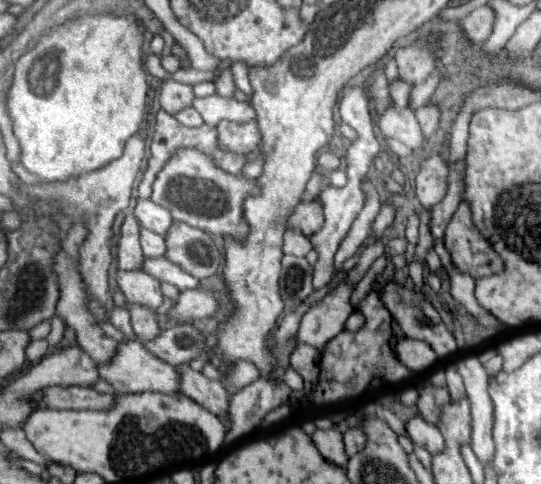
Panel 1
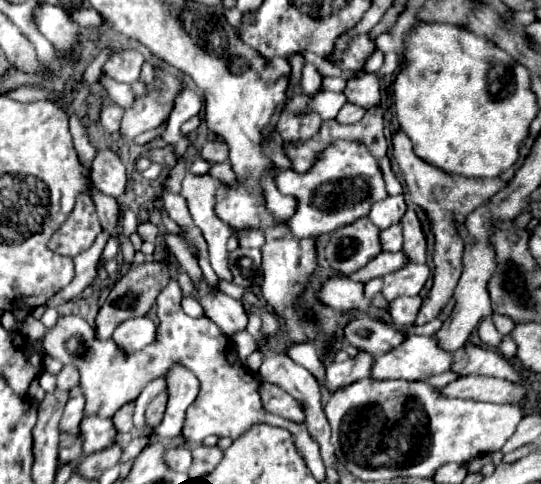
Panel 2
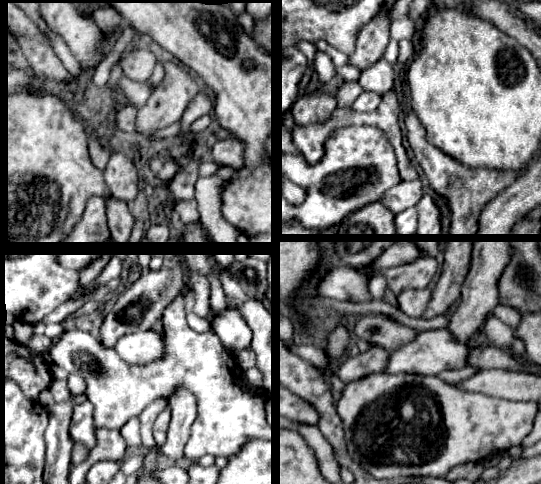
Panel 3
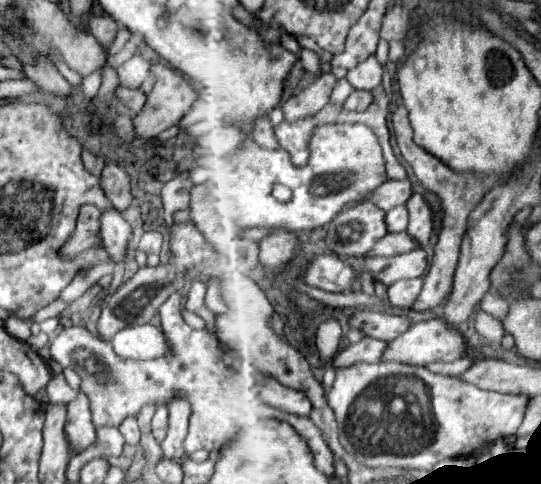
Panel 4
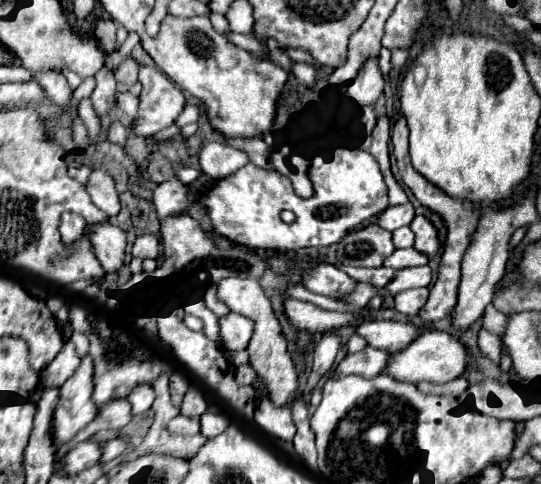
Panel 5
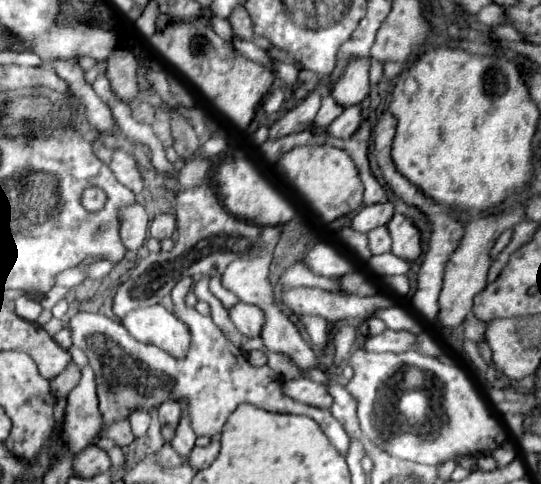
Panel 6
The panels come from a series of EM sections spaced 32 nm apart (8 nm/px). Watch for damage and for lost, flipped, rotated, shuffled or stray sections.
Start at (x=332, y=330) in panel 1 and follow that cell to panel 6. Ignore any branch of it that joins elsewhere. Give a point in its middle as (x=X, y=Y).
(x=249, y=319)

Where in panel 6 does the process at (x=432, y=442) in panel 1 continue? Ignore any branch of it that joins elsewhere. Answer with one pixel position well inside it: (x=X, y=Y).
(x=92, y=461)

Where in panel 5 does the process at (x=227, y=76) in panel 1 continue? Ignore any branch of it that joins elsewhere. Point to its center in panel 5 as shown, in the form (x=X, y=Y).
(x=307, y=75)

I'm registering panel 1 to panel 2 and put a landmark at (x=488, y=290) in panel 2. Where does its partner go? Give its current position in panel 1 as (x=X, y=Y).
(x=57, y=294)

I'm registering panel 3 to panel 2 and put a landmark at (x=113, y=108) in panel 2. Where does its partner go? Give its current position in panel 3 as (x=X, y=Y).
(x=126, y=106)

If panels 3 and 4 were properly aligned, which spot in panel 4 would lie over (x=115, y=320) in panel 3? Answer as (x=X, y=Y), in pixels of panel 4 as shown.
(x=111, y=315)

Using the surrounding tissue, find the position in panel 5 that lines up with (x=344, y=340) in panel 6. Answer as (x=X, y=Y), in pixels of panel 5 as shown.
(x=324, y=355)

